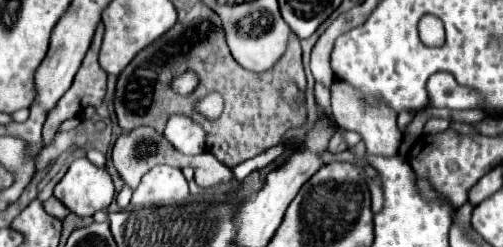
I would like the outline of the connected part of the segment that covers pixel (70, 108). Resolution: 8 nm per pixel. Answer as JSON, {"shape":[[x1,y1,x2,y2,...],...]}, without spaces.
{"shape":[[103,24,97,26,91,48,89,48,71,88,63,94,63,98,57,102,57,106,47,116,47,122,43,128,43,146,53,142,59,126,65,120,79,116,85,106,101,104,101,100,105,96,105,82,107,82,107,74,105,74,105,70,101,70,101,66,97,62,101,38,103,38]]}

